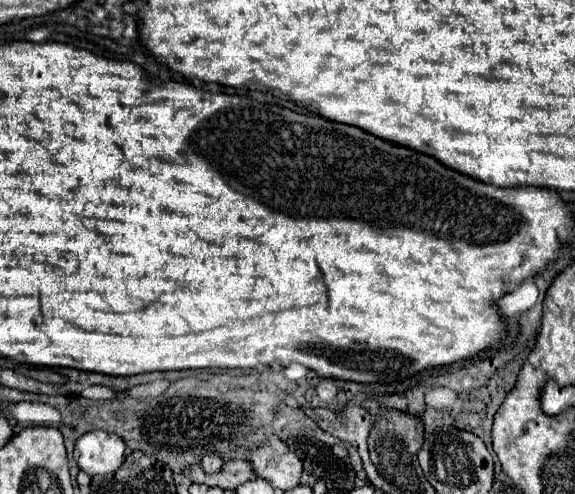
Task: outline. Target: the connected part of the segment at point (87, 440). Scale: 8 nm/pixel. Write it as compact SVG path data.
M91 431L77 439L73 457L81 471L93 475L107 475L119 469L125 461L125 443L115 433Z

